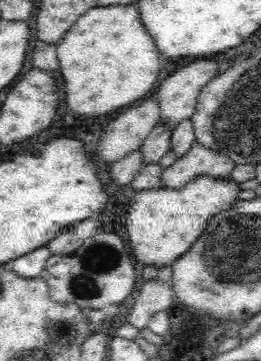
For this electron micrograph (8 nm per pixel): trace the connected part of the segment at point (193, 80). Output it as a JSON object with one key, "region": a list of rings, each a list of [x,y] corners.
{"region":[[[197,59],[177,69],[161,87],[155,87],[157,100],[161,104],[159,124],[174,130],[179,121],[189,119],[196,111],[200,89],[219,73],[220,59]]]}

